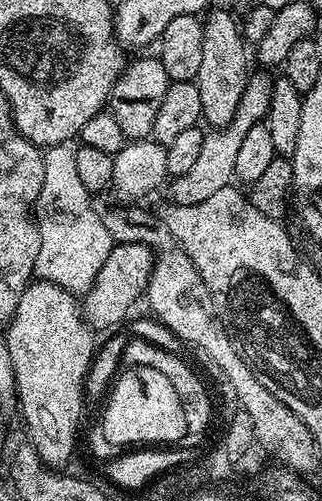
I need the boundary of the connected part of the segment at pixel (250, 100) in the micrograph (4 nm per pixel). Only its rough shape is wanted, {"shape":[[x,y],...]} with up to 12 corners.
{"shape":[[270,78],[246,80],[231,123],[206,132],[199,160],[172,178],[173,205],[234,184],[235,154],[269,117]]}

